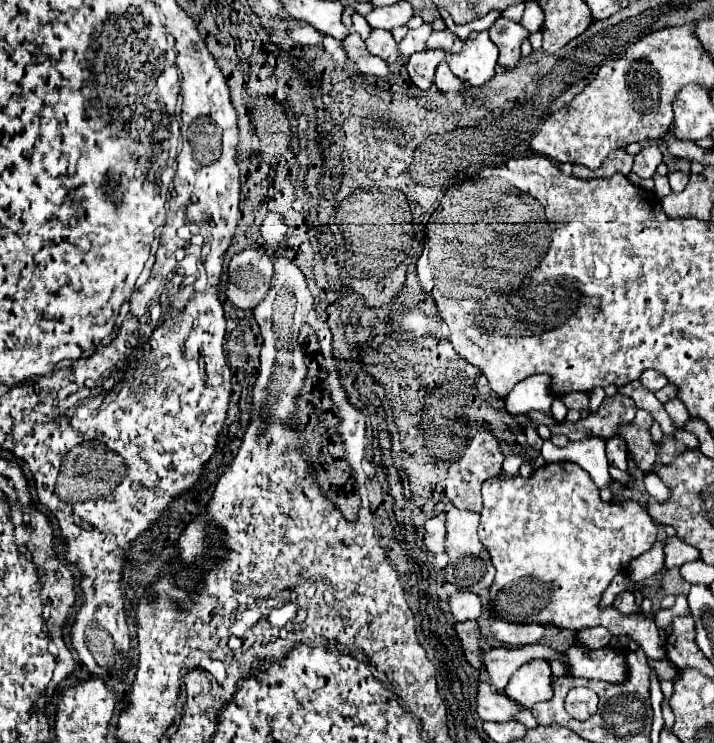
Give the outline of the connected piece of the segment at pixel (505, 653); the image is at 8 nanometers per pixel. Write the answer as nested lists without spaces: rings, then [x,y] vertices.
[[[543,644],[519,646],[519,648],[501,646],[501,648],[491,648],[491,650],[483,652],[483,664],[485,664],[487,672],[489,672],[491,682],[497,686],[499,692],[505,690],[507,680],[511,678],[511,674],[531,658],[548,660],[558,658],[563,664],[566,664],[566,657],[563,652],[559,653]]]

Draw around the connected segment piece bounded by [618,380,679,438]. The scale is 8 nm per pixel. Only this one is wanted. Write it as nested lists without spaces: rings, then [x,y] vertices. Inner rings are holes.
[[[638,380],[620,387],[618,392],[625,396],[631,396],[639,409],[651,412],[654,420],[659,422],[659,426],[661,426],[661,430],[663,430],[665,436],[673,438],[673,434],[679,430],[679,428],[671,422],[669,414],[665,412],[663,404],[657,400],[655,394],[645,389]]]

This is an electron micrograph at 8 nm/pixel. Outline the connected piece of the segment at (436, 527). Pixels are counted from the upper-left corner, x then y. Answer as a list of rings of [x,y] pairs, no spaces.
[[[437,516],[429,518],[427,524],[425,524],[425,544],[431,552],[439,554],[439,552],[445,552],[445,522],[439,520]]]

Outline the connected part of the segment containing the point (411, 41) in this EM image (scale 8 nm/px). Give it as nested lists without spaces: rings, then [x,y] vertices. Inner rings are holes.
[[[425,22],[423,26],[419,26],[419,28],[415,28],[415,30],[409,30],[407,38],[397,44],[397,46],[399,46],[399,54],[401,54],[403,58],[407,58],[407,56],[411,56],[411,54],[415,54],[415,52],[427,50],[427,38],[429,38],[431,34],[433,34],[431,22]]]

